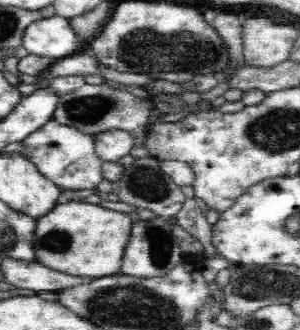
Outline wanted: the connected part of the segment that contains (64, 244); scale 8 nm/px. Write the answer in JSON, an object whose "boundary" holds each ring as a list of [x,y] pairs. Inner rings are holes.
{"boundary":[[[73,199],[36,219],[35,256],[45,267],[77,277],[104,278],[120,271],[125,246],[132,237],[133,221],[123,212]]]}

